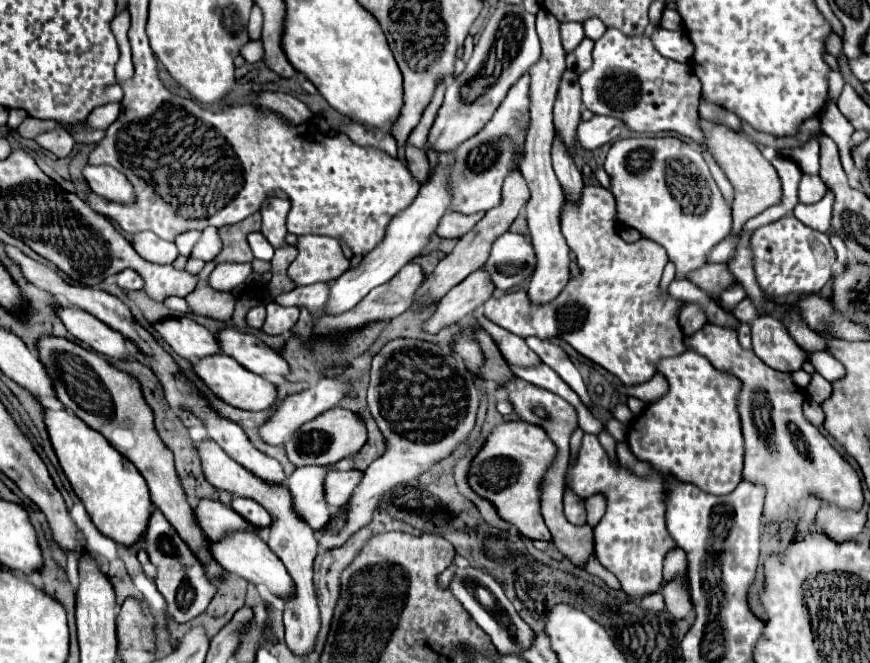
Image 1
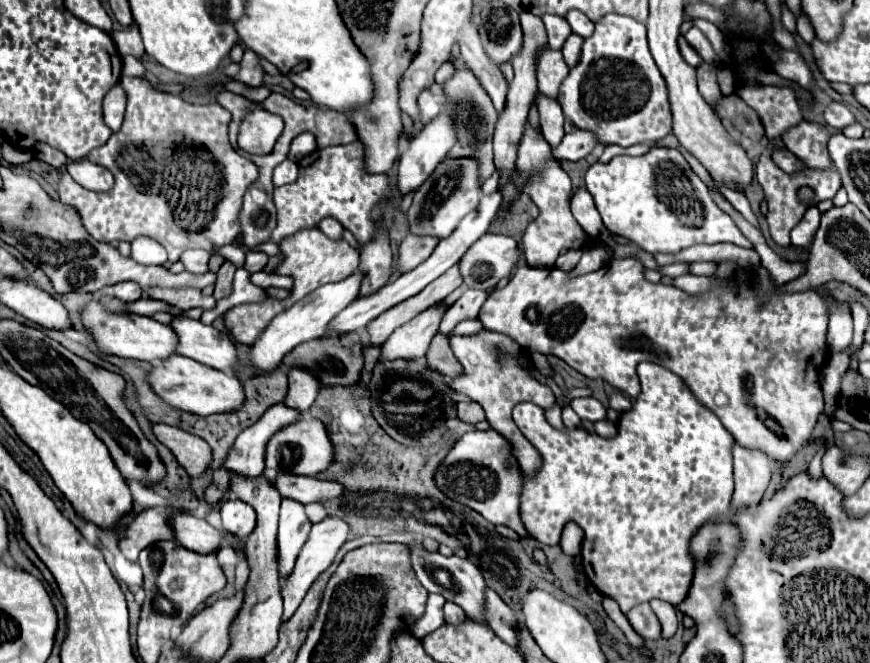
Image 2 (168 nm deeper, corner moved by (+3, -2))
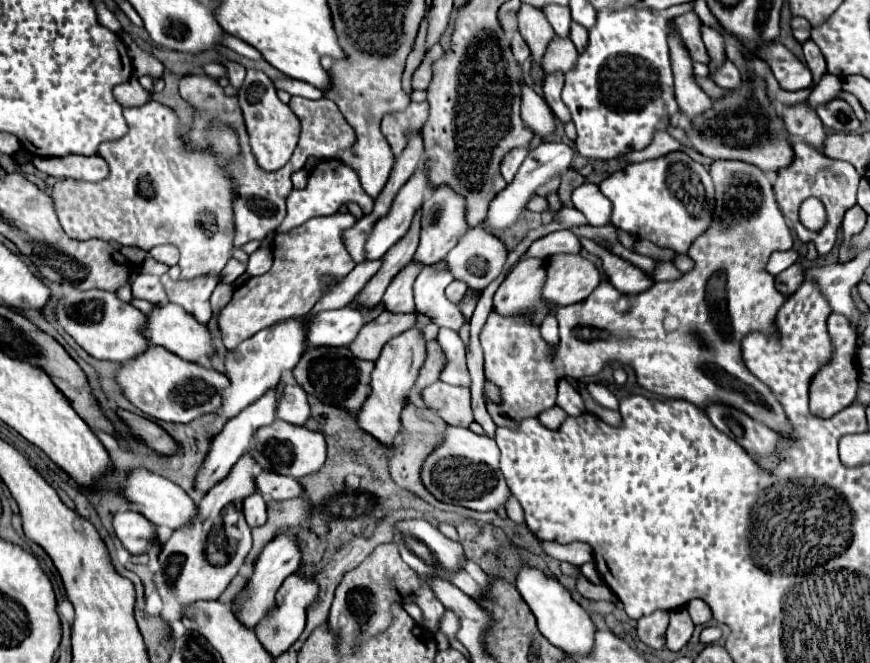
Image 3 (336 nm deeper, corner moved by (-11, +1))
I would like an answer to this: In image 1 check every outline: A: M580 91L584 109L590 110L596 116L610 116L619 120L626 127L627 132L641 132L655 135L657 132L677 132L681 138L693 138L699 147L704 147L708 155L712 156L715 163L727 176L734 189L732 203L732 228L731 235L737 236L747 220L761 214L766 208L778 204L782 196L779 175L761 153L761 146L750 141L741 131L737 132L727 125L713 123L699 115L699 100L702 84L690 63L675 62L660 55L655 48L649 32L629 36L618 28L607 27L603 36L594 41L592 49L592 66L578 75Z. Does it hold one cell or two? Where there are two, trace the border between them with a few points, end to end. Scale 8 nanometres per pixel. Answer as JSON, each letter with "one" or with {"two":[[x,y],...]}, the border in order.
{"A":{"two":[[699,116],[696,122],[702,135],[701,146]]}}

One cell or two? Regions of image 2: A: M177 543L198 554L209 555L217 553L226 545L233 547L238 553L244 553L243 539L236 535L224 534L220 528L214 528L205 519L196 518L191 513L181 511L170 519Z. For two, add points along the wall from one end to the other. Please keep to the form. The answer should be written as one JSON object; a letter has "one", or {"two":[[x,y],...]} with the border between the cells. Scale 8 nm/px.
{"A":"one"}

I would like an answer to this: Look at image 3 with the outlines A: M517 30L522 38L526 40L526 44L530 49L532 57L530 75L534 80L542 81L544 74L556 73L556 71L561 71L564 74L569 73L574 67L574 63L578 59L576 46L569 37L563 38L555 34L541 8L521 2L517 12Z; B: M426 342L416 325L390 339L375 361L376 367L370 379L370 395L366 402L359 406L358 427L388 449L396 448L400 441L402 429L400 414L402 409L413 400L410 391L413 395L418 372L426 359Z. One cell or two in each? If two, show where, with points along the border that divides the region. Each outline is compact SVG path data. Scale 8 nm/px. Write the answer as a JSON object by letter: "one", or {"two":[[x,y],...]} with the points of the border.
{"A":{"two":[[555,34],[541,57],[541,67],[544,73]]},"B":"one"}

